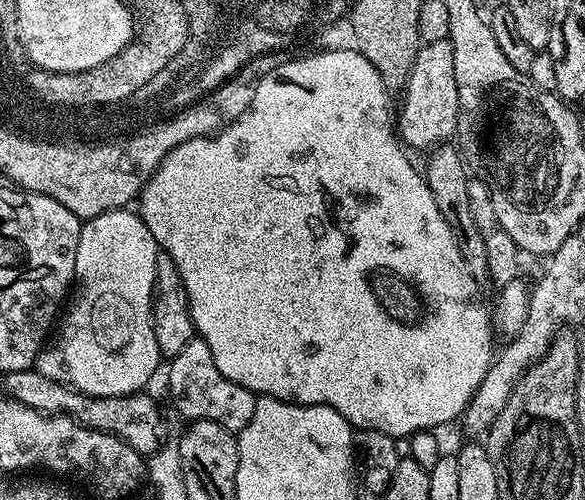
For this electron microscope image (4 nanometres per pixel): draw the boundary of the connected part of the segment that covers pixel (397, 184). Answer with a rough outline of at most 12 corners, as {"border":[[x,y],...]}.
{"border":[[360,50],[139,213],[215,368],[398,440],[494,360]]}

